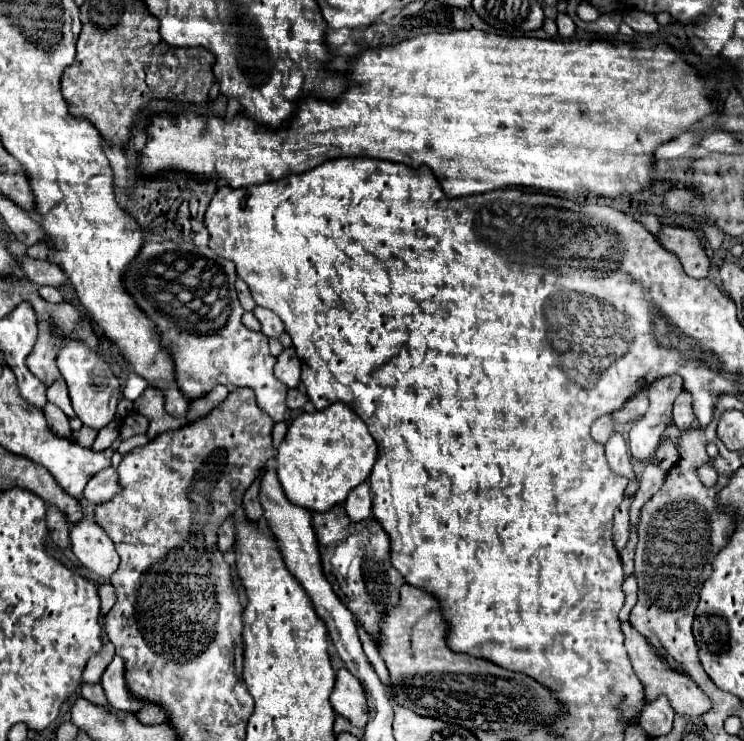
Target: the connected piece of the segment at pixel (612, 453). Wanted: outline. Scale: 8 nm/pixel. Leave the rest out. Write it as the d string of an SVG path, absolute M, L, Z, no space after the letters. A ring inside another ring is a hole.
M613 434L609 438L609 442L605 444L605 452L607 452L607 462L609 462L609 466L615 474L623 474L629 480L637 478L637 474L633 470L631 456L629 456L629 450L627 450L627 444L625 444L621 434Z

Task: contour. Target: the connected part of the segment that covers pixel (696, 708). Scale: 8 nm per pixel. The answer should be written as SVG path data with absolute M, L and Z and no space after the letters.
M623 622L623 624L621 624L621 630L623 630L623 634L625 634L625 648L627 648L629 660L631 660L633 668L635 668L637 678L641 680L641 684L643 684L643 688L645 688L645 704L647 704L647 702L653 702L653 700L659 698L659 696L667 696L669 702L671 702L671 708L673 708L677 714L681 714L681 716L685 716L685 718L689 718L689 720L693 720L693 718L705 714L705 712L711 708L709 698L695 686L695 682L693 682L691 678L687 678L685 674L679 674L679 672L673 672L673 670L665 668L665 664L655 656L655 652L653 652L653 648L649 646L647 638L643 638L643 634L639 634L639 632L631 626L631 622Z

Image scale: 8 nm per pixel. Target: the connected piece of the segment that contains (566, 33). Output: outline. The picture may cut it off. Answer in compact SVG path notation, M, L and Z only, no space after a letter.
M559 14L555 22L557 22L557 26L559 26L559 34L561 34L563 38L571 38L571 36L575 34L575 22L573 22L567 14Z

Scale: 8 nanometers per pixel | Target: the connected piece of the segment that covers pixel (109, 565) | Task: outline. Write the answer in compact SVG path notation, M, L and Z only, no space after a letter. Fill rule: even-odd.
M85 516L71 526L71 550L85 568L103 580L109 580L119 566L119 554L111 538L93 518Z

